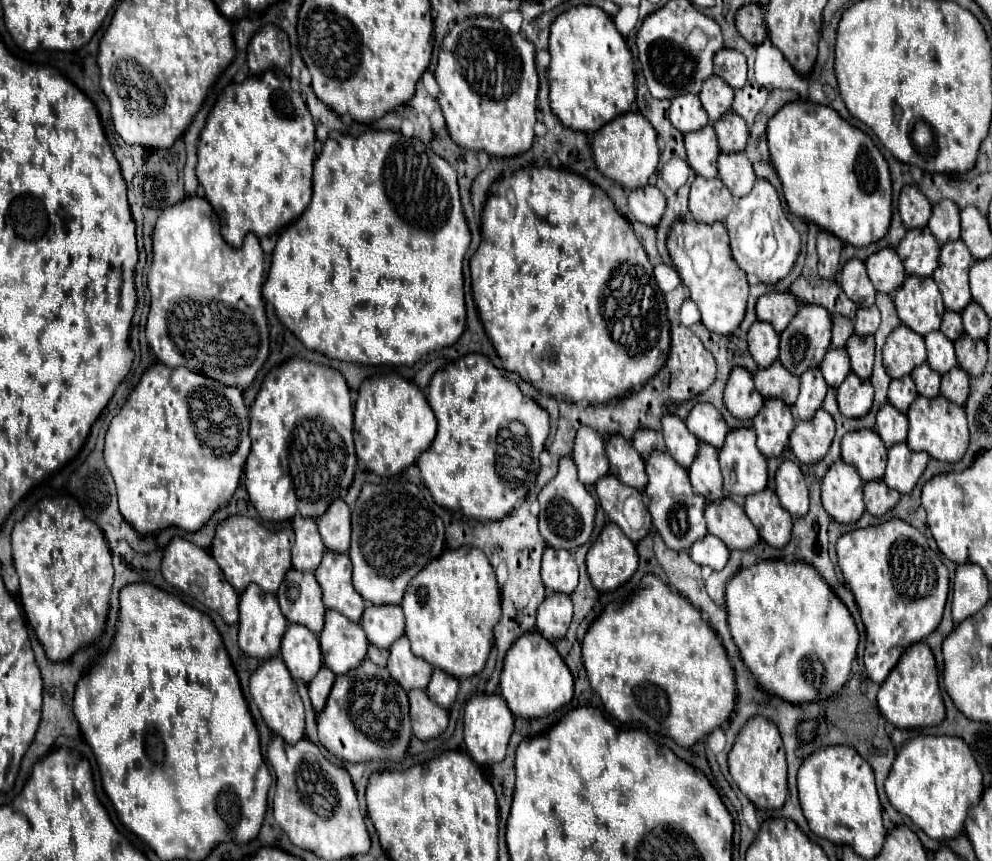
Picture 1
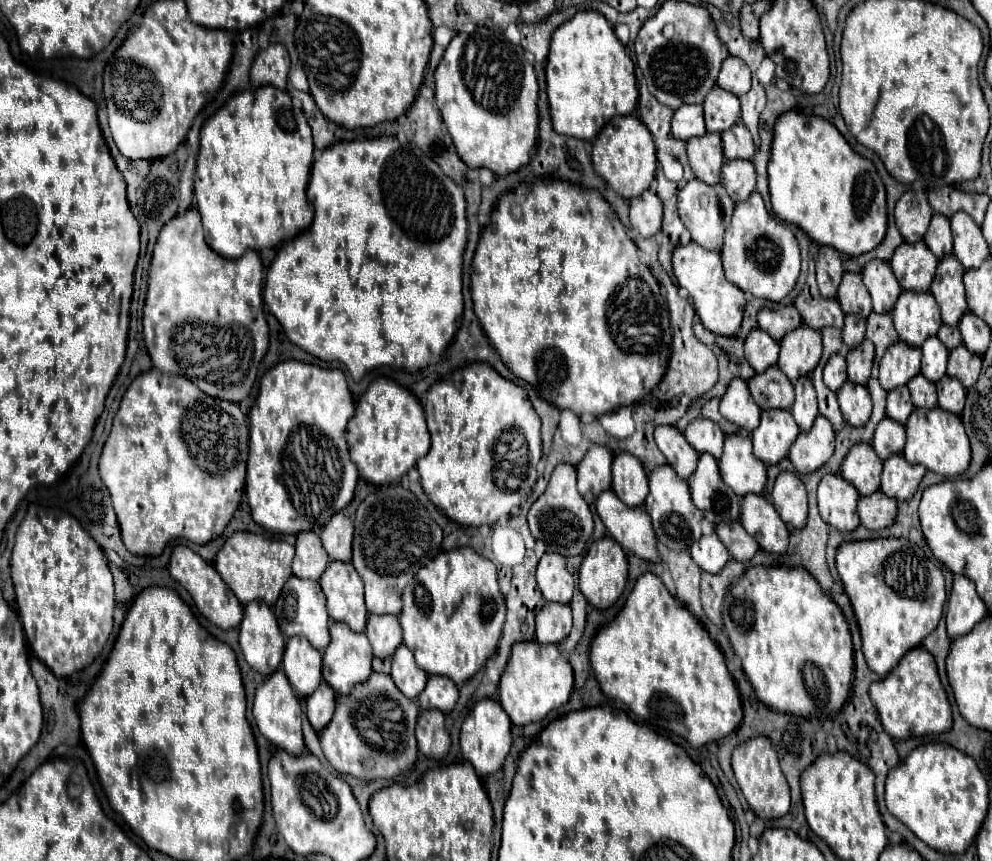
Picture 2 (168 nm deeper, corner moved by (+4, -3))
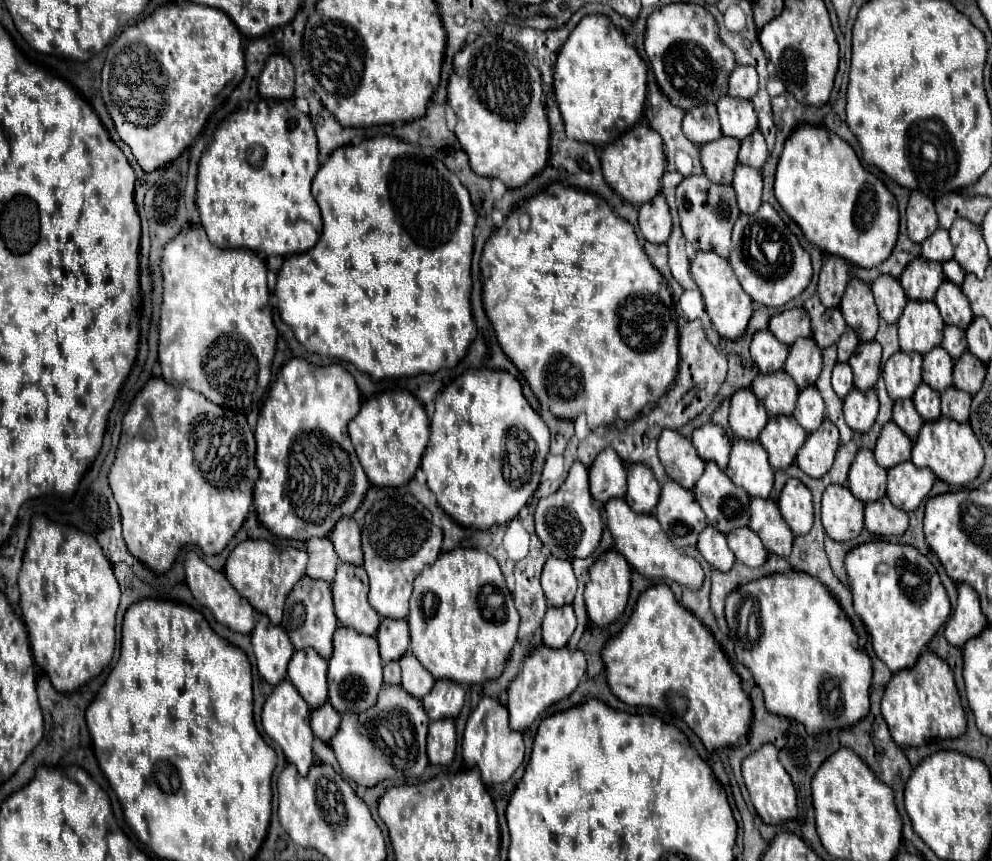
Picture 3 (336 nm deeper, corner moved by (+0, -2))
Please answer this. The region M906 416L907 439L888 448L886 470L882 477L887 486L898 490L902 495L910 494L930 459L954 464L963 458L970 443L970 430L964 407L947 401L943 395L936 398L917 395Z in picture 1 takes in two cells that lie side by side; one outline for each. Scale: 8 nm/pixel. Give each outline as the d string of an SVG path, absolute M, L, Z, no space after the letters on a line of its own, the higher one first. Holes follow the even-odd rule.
M917 395L906 413L908 419L908 433L906 443L911 450L928 454L930 459L954 464L963 458L970 443L968 418L964 407L947 401L943 395L927 398Z
M906 441L898 442L888 448L886 470L882 479L887 486L898 490L902 495L910 494L929 461L928 454L911 450Z

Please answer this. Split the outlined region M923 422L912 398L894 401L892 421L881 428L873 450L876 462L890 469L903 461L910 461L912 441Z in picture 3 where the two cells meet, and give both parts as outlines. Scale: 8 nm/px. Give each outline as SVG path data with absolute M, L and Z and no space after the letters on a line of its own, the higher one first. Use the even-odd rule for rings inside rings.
M912 398L894 401L892 421L912 440L916 437L916 433L919 433L924 422L921 415L917 413Z
M893 421L884 424L873 450L876 462L890 469L903 461L910 461L912 441Z

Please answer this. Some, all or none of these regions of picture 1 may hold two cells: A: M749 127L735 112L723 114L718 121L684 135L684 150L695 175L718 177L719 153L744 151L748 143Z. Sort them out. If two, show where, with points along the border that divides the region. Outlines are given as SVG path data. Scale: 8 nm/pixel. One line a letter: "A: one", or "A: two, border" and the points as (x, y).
A: two, border (712, 123), (718, 148), (721, 151)

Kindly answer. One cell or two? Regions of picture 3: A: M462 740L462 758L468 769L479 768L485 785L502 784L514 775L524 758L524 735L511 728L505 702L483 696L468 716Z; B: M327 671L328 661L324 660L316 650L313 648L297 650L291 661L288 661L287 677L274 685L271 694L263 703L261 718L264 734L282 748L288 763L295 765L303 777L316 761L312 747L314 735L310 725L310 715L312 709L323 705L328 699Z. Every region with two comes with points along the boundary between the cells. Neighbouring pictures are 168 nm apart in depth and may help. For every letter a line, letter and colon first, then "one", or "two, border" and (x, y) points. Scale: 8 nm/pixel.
A: one
B: two, border (287, 676), (298, 694), (312, 708)

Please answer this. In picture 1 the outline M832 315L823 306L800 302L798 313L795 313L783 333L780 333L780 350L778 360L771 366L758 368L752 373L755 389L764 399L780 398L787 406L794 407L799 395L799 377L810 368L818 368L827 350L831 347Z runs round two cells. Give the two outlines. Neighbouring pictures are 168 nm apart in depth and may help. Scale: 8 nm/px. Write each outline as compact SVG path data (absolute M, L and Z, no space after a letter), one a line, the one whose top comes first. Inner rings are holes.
M800 302L798 313L795 313L783 333L780 333L780 350L778 359L787 370L800 377L810 368L818 368L827 350L831 347L832 315L823 306Z
M778 359L771 366L758 368L752 373L755 389L759 391L764 399L780 398L787 406L794 407L799 395L800 379L791 374Z

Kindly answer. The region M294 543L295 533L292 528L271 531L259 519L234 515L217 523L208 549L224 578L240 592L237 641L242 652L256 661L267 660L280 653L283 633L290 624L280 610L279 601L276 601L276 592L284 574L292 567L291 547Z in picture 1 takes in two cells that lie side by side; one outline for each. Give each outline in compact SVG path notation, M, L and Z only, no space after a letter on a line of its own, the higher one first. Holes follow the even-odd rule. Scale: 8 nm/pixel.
M234 515L217 523L208 551L223 572L224 578L237 592L241 593L246 586L255 583L265 592L276 595L284 574L292 567L291 547L294 543L295 533L292 528L271 531L259 519Z
M251 583L241 591L238 608L240 617L237 623L237 641L242 652L248 654L248 657L254 657L256 661L267 660L278 655L283 633L287 631L290 623L287 618L284 618L279 601L276 601L276 595L267 593L259 585Z

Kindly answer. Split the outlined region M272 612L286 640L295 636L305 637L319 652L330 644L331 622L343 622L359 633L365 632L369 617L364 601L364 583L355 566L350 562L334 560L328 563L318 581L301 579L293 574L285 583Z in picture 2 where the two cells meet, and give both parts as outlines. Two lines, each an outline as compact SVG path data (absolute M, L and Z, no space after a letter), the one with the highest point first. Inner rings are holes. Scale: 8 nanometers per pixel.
M332 560L318 582L326 597L326 609L331 622L343 622L352 631L365 632L369 612L364 601L364 583L355 566L350 562Z
M293 574L285 583L272 612L286 640L295 636L305 637L319 652L323 652L330 644L331 620L326 609L326 597L318 581L301 579Z

